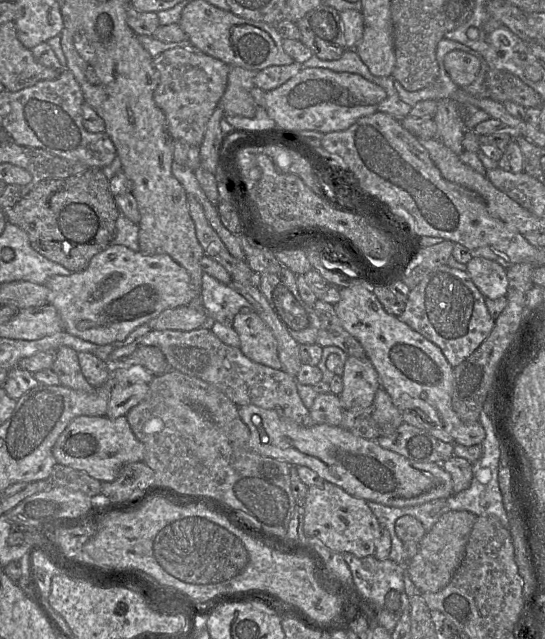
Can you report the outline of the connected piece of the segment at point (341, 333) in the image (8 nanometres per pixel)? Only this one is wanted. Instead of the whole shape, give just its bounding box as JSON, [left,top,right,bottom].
[313,300,367,357]

